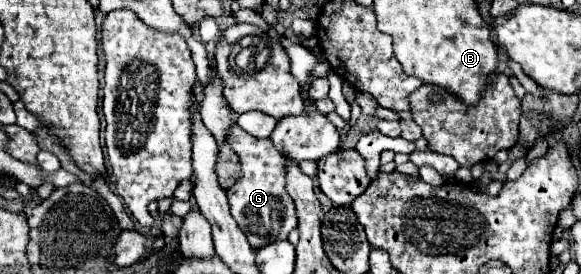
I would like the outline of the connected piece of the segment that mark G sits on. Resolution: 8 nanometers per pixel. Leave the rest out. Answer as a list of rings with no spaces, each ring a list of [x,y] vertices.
[[[234,126],[230,130],[230,148],[240,156],[242,164],[242,178],[226,190],[228,204],[232,210],[234,220],[246,234],[250,246],[262,248],[270,242],[286,240],[288,234],[298,226],[296,208],[292,198],[286,194],[284,188],[284,164],[286,156],[280,154],[270,138],[254,138],[252,134],[244,132],[240,126]]]

